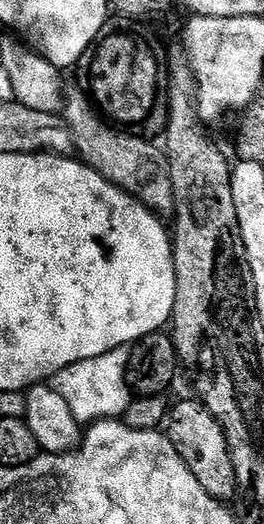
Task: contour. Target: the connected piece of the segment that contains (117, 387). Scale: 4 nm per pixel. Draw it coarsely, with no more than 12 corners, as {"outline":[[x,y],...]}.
{"outline":[[130,349],[58,371],[76,419],[123,416]]}

